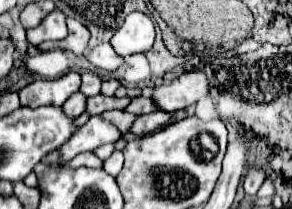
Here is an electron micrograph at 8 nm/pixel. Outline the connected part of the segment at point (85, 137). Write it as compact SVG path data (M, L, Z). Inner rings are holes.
M92 116L84 126L80 126L74 136L70 138L68 144L60 146L62 158L64 162L72 160L78 152L86 152L86 150L94 150L102 144L108 142L116 142L118 138L122 138L122 134L116 130L116 126L104 122L100 116ZM78 134L78 136L76 136Z

